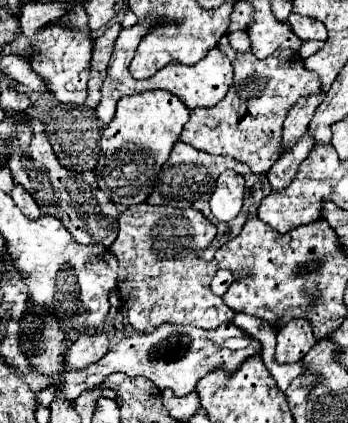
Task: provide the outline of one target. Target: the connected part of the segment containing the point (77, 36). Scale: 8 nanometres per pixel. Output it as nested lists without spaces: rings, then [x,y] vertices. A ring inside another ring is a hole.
[[[58,23],[42,25],[34,37],[32,49],[22,53],[22,57],[30,63],[32,71],[44,79],[48,91],[52,91],[60,103],[78,103],[78,105],[82,105],[86,99],[90,55],[92,55],[90,35]]]

